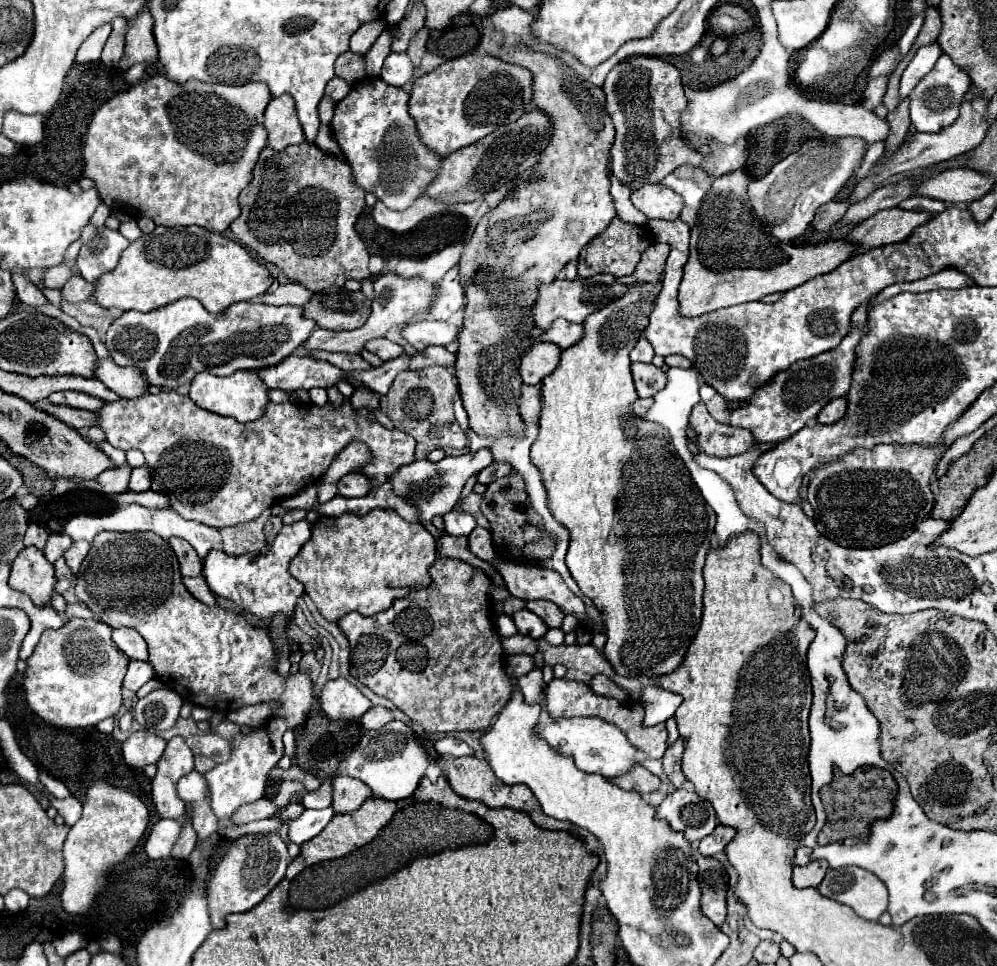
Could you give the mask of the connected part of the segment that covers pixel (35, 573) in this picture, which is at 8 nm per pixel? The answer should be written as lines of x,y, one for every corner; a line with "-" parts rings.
26,547
12,563
10,571
10,587
30,595
30,599
38,605
50,605
54,595
54,567
36,547

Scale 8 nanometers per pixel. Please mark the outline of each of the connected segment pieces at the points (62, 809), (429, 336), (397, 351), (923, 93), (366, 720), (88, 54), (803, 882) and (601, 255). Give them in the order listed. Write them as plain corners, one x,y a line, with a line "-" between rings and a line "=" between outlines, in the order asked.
46,792
50,798
50,803
52,807
58,809
58,813
64,815
64,821
68,825
74,825
80,815
82,815
82,803
76,799
76,797
68,797
68,799
57,799
52,796
50,793
=
416,321
408,323
400,335
416,349
424,351
424,347
430,345
450,345
458,337
460,329
454,325
448,325
444,321
=
384,337
368,341
364,347
366,347
366,351
370,351
370,353
378,355
382,361
390,361
390,359
396,359
396,357
400,357
400,355
404,353
404,349
402,349
398,343
392,343
392,341
384,339
=
940,55
936,65
932,67
932,71
926,73
918,81
918,85
912,89
912,93
908,95
912,125
916,129
926,129
928,133
936,133
936,131
952,125
958,117
958,109
960,109
960,103
962,103
968,87
970,87
970,77
966,75
966,71
962,67
954,65
948,55
=
370,707
360,721
362,721
364,729
380,729
386,723
390,723
392,719
394,719
394,715
386,707
=
108,23
100,25
79,47
75,62
87,63
99,60
108,35
110,35
110,25
=
810,861
804,867
794,865
794,873
792,873
792,883
796,887
818,887
826,875
828,863
824,861
=
614,217
610,225
596,237
592,239
578,257
578,275
580,277
592,277
596,273
608,273
612,277
622,277
622,275
632,275
640,255
654,243
654,235
650,227
646,225
632,225
624,223
620,217

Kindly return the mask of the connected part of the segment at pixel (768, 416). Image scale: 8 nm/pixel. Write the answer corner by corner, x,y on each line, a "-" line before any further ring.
852,327
852,331
840,341
838,347
830,349
828,353
820,353
812,359
796,361
788,369
780,371
776,377
772,377
770,383
762,385
744,405
736,407
730,413
730,425
748,429
758,443
776,445
792,437
810,419
818,415
824,403
828,403
832,397
844,397
848,393
852,363
854,363
854,349
858,339
862,339
864,333
866,333
866,327

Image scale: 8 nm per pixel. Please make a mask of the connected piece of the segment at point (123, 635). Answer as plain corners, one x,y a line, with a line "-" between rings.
114,629
112,633
114,643
130,657
130,659
140,659
146,661
148,659
148,649
146,649
146,641
142,639
142,635
138,635
138,631
134,629

